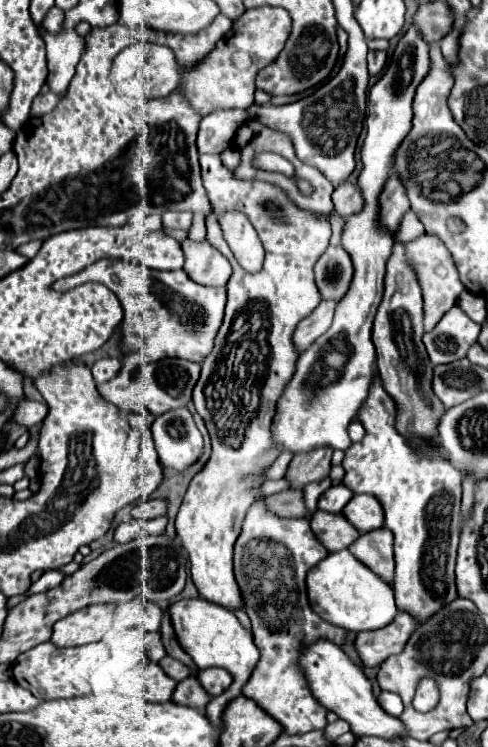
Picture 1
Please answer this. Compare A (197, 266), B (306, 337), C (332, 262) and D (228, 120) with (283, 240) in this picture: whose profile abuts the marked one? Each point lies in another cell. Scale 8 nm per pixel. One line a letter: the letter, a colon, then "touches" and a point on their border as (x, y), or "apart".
A: touches (225, 258)
B: touches (297, 325)
C: touches (314, 273)
D: touches (210, 153)

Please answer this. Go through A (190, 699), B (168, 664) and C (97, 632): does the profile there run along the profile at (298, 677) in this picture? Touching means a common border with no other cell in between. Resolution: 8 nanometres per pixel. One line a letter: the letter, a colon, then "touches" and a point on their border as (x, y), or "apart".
A: apart
B: apart
C: apart

